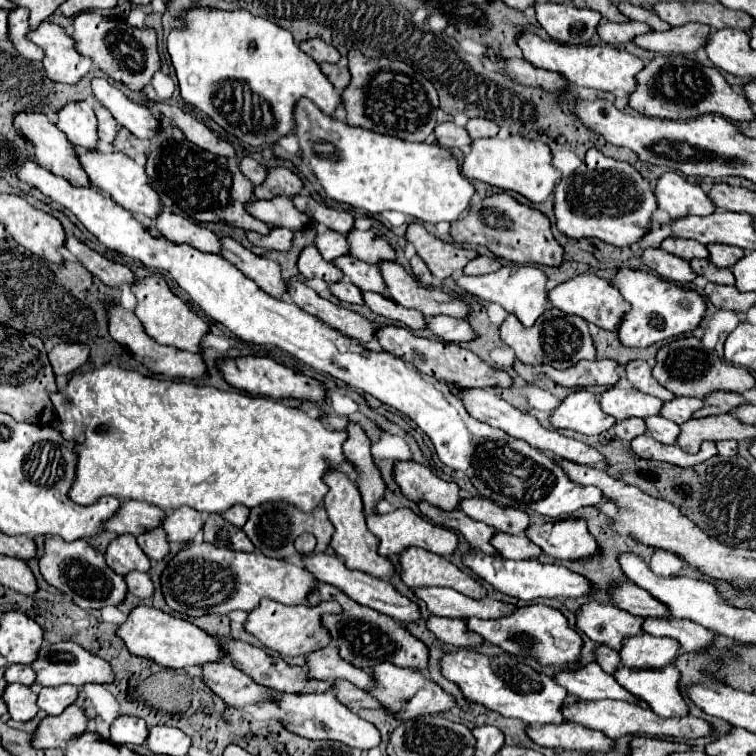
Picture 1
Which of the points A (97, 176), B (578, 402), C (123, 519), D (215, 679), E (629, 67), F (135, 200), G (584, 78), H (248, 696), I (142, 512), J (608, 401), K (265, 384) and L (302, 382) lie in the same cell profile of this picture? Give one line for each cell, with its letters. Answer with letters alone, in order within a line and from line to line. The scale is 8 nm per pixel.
A F
B
C I
D H
E G
J
K L

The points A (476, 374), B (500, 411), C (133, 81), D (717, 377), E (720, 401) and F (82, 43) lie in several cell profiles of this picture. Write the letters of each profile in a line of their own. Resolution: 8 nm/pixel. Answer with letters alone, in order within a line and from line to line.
A
B
C F
D
E

